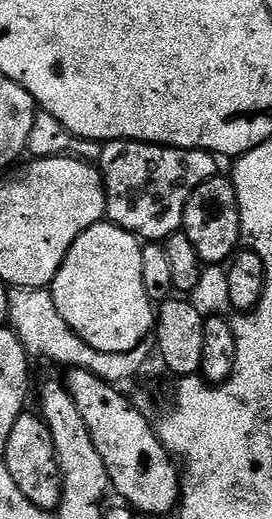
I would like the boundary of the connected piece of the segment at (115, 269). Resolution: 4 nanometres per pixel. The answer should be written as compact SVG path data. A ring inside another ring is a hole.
M112 222L93 224L71 246L55 274L51 291L55 306L71 329L95 350L123 354L150 339L155 304L149 299L143 270L142 241Z

